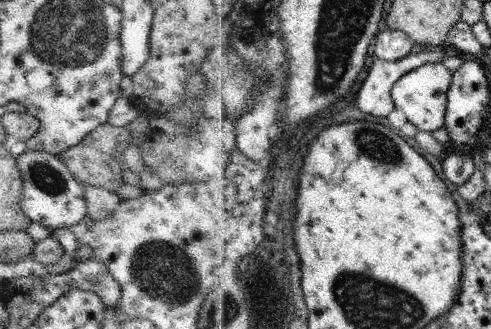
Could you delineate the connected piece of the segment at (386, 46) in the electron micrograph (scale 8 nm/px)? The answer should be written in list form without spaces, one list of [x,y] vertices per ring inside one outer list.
[[[391,27],[384,34],[380,34],[380,40],[376,46],[378,56],[388,62],[398,62],[417,49],[419,49],[417,43],[407,32],[394,30]]]

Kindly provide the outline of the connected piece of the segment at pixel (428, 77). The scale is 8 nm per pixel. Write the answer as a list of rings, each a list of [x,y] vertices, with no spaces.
[[[428,63],[410,72],[393,88],[393,97],[397,108],[402,110],[409,122],[421,130],[436,132],[446,127],[449,110],[449,99],[452,83],[455,82],[455,73],[446,68],[443,63]]]

